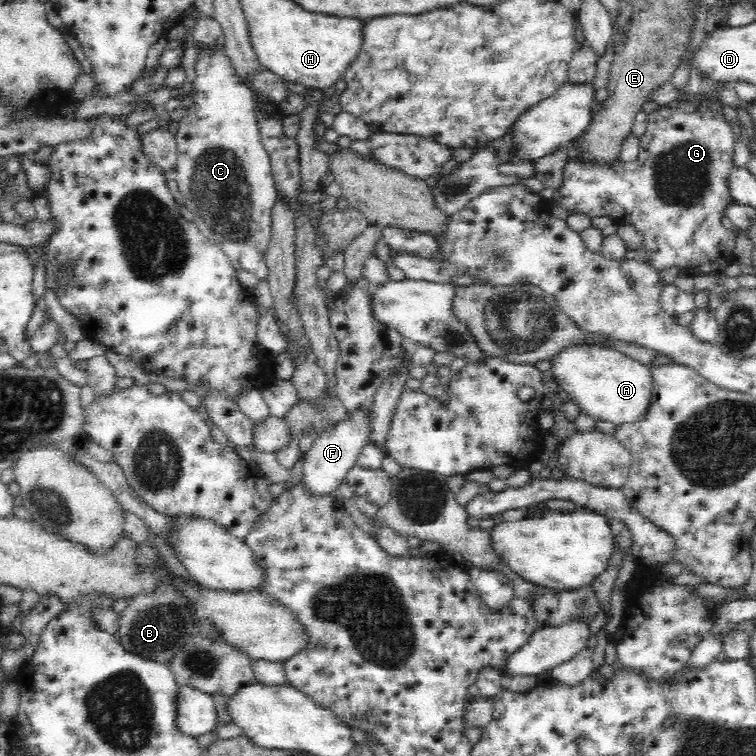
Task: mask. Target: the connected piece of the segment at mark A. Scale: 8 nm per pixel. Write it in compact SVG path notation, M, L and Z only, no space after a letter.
M572 345L561 350L550 362L553 384L566 391L572 402L580 407L580 411L589 414L596 419L596 422L610 422L615 426L620 426L637 425L646 420L655 395L653 371L650 370L650 364L638 362L602 345Z

